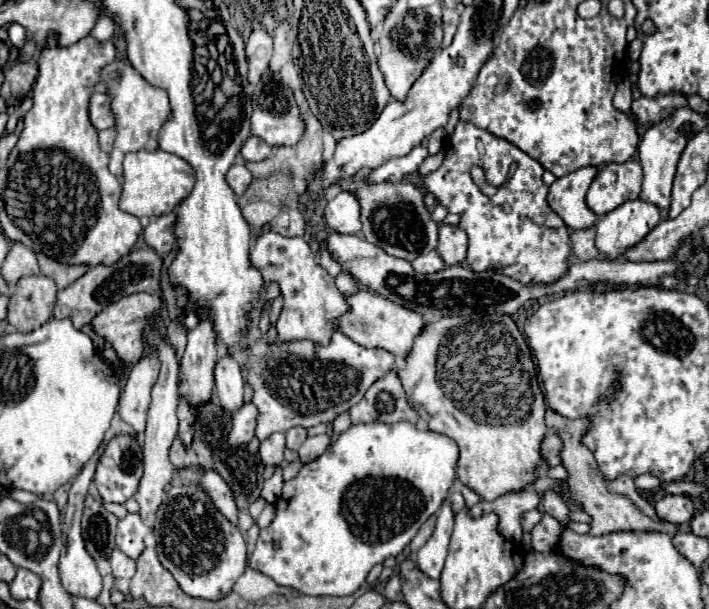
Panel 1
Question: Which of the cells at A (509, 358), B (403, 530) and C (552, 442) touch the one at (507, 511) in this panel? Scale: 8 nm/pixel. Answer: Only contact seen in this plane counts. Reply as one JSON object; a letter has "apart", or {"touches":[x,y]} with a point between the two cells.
{"A":{"touches":[504,494]},"B":"apart","C":"apart"}

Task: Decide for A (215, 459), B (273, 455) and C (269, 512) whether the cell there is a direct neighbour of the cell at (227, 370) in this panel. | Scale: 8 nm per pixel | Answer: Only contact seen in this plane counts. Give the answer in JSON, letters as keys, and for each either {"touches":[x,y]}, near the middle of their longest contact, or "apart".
{"A":{"touches":[222,407]},"B":"apart","C":"apart"}

